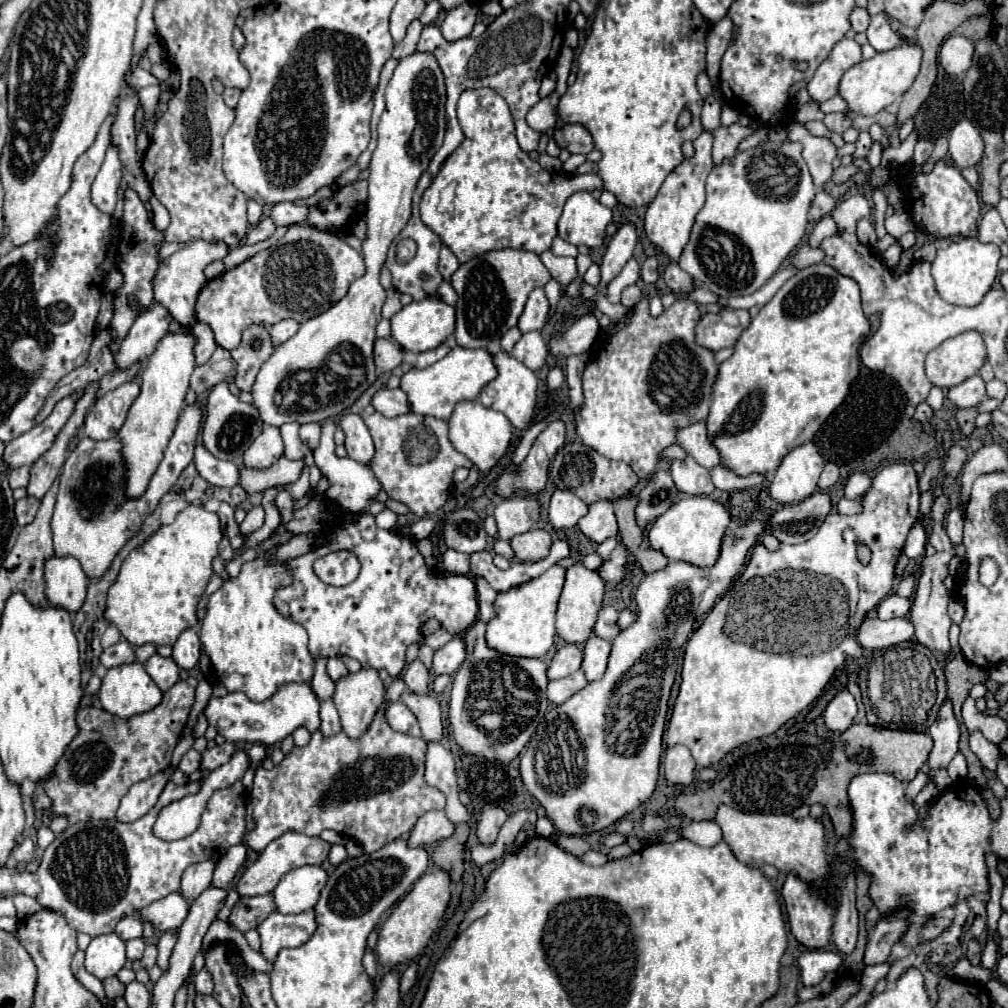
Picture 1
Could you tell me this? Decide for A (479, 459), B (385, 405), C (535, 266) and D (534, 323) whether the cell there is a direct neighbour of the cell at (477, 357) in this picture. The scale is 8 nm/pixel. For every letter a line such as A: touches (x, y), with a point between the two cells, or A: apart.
A: touches (458, 403)
B: touches (407, 397)
C: touches (476, 348)
D: apart

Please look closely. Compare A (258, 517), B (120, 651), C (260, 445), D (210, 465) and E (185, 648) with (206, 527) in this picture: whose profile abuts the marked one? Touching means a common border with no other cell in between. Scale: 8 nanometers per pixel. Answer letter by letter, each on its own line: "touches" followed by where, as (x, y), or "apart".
A: apart
B: touches (129, 642)
C: apart
D: apart
E: touches (182, 631)

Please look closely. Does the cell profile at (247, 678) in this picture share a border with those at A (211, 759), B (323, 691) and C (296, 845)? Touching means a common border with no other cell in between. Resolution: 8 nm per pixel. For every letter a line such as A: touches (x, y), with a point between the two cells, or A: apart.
A: apart
B: touches (313, 670)
C: apart

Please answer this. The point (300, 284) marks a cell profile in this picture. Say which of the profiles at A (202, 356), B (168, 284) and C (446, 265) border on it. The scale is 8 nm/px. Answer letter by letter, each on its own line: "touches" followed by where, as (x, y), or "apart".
A: touches (211, 329)
B: touches (196, 300)
C: apart

